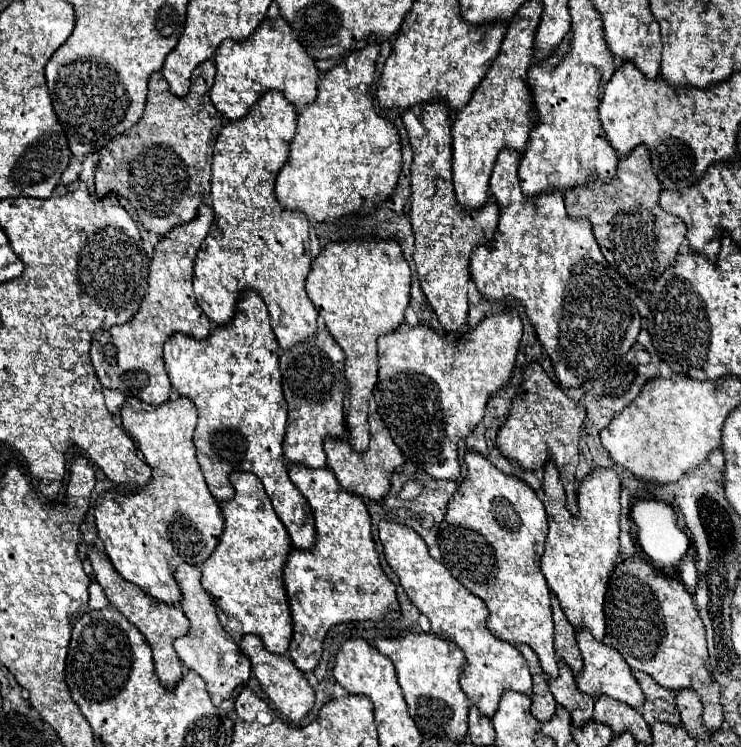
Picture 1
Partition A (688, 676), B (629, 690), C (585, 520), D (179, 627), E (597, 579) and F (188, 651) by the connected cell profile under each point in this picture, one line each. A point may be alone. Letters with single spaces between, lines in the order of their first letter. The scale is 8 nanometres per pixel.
A
B
C E
D
F

